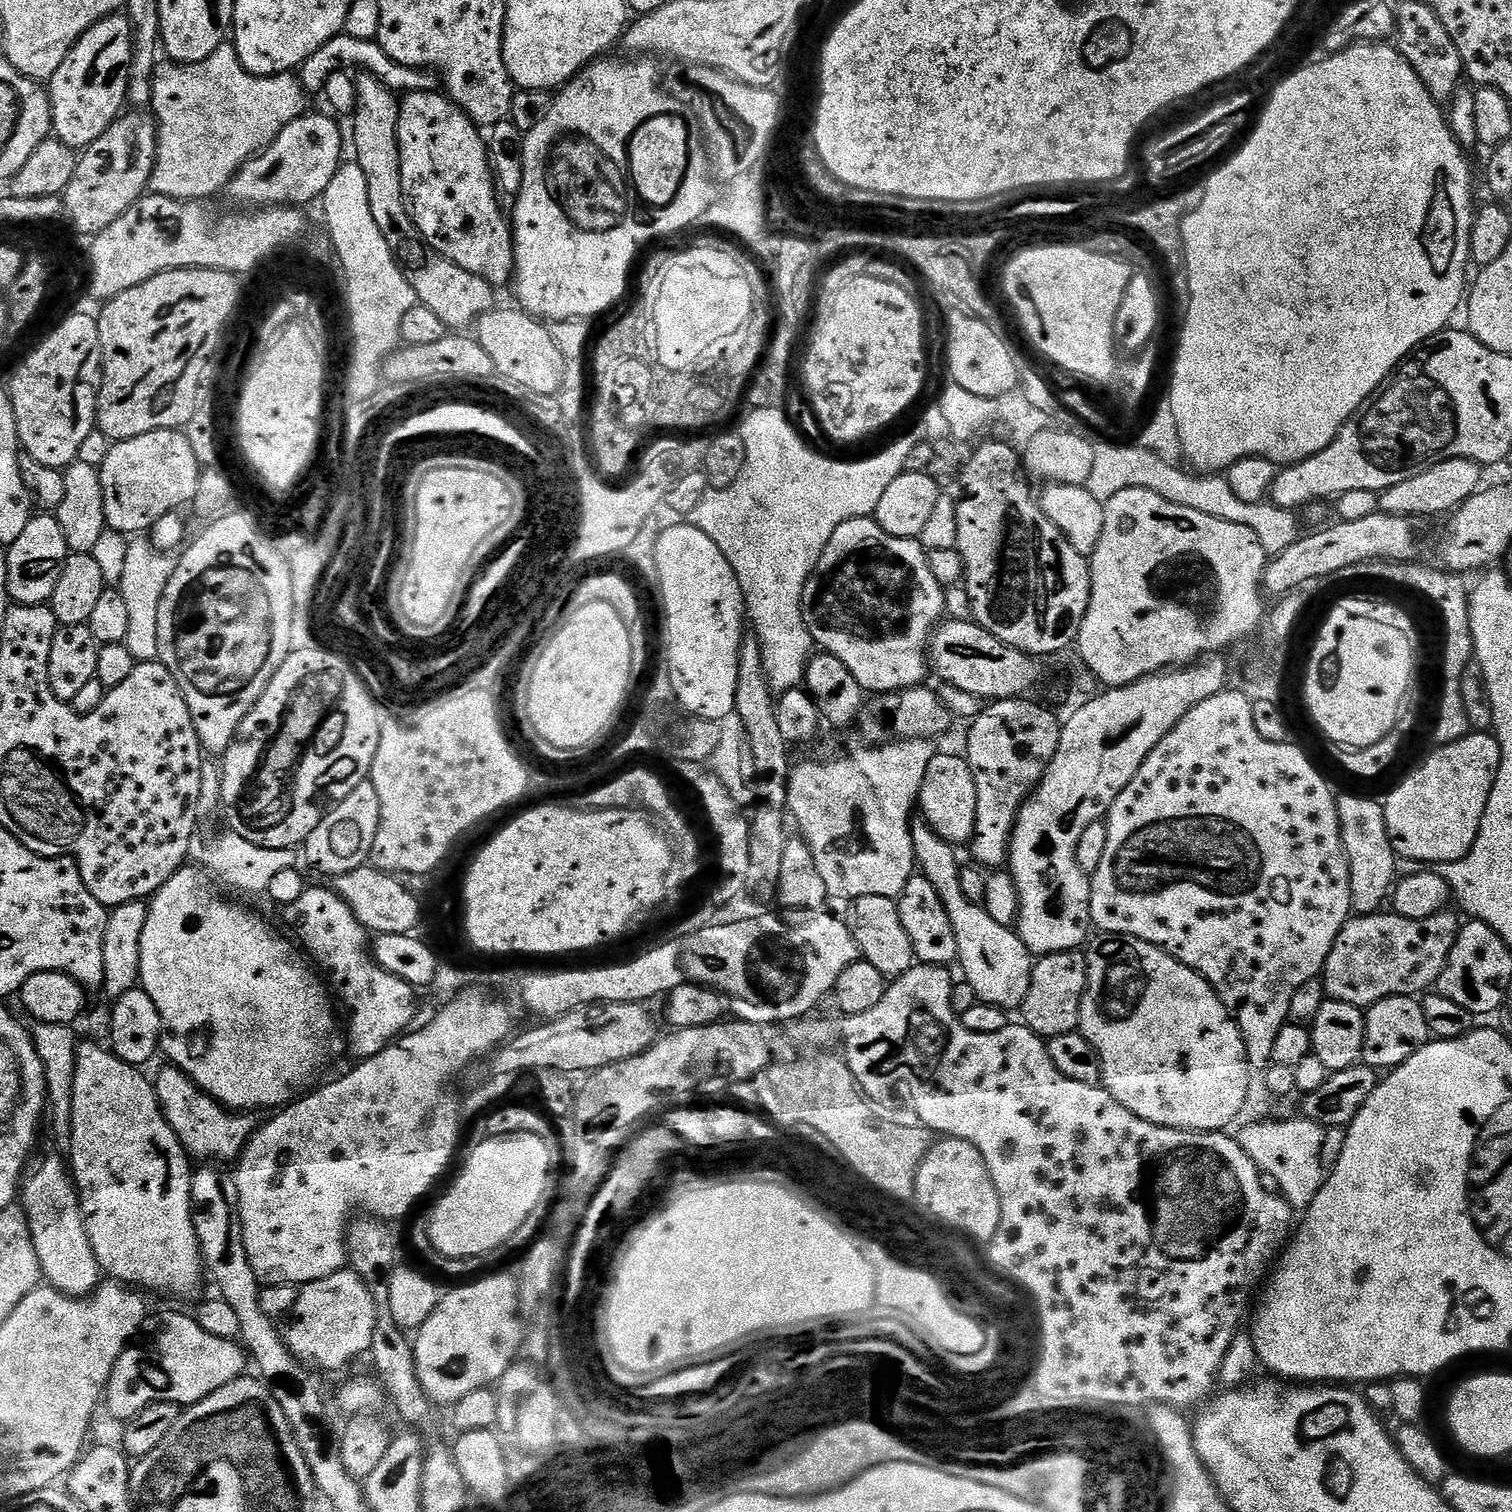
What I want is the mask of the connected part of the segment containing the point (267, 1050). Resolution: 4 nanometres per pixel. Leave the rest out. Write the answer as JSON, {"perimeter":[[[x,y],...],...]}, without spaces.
{"perimeter":[[[185,866],[179,868],[158,889],[155,896],[151,897],[148,904],[146,930],[142,930],[140,939],[138,984],[146,994],[150,994],[150,998],[154,998],[154,1006],[158,1006],[158,1014],[162,1018],[160,1046],[163,1055],[168,1055],[167,1063],[171,1067],[179,1068],[196,1083],[201,1092],[212,1096],[229,1110],[235,1110],[241,1114],[256,1114],[259,1113],[259,1108],[280,1110],[293,1103],[301,1094],[307,1093],[321,1079],[319,1076],[343,1052],[346,1052],[346,1036],[342,1031],[342,1024],[336,1021],[336,1012],[332,1009],[334,1000],[329,989],[322,983],[321,977],[310,967],[309,961],[298,951],[297,945],[291,939],[288,941],[286,937],[279,936],[262,917],[255,916],[250,909],[243,908],[240,904],[231,904],[226,897],[220,896],[219,891],[221,892],[221,889],[217,887],[207,872],[196,866]]]}

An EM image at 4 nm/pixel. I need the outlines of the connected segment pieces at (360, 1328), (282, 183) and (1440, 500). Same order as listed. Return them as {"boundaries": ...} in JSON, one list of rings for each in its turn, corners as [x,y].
{"boundaries":[[[[353,1270],[335,1272],[303,1285],[282,1335],[288,1349],[305,1365],[336,1372],[360,1355],[371,1353],[374,1338],[375,1304],[363,1279]]],[[[305,114],[290,122],[272,144],[240,167],[226,189],[227,195],[248,204],[244,206],[305,206],[311,200],[319,201],[330,186],[330,178],[340,169],[344,148],[346,152],[345,133],[343,136],[337,121],[328,116]]],[[[1447,460],[1414,478],[1406,478],[1406,482],[1398,482],[1398,486],[1390,486],[1385,492],[1379,493],[1379,511],[1395,516],[1440,516],[1451,514],[1460,505],[1477,492],[1481,491],[1480,484],[1481,465],[1473,460]]]]}

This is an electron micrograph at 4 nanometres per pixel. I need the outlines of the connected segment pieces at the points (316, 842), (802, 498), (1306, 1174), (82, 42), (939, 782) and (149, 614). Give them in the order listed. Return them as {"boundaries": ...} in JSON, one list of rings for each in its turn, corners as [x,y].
{"boundaries":[[[[366,779],[354,786],[346,798],[335,801],[331,807],[329,812],[327,809],[321,815],[318,826],[314,826],[314,834],[310,834],[310,838],[302,845],[302,856],[318,871],[335,878],[369,863],[374,838],[378,838],[378,790],[374,790],[371,779]]],[[[783,407],[747,413],[744,425],[738,428],[746,448],[745,468],[728,489],[707,492],[690,517],[691,524],[702,530],[702,534],[706,534],[706,538],[710,538],[718,550],[722,550],[726,562],[730,562],[738,578],[747,619],[751,627],[752,624],[756,627],[754,635],[762,646],[762,662],[766,666],[768,685],[776,694],[804,684],[808,662],[814,655],[814,641],[802,618],[802,594],[806,590],[806,582],[812,577],[812,571],[822,558],[822,550],[826,550],[826,542],[834,538],[834,530],[838,530],[842,522],[863,516],[871,517],[882,494],[886,494],[890,487],[890,482],[905,472],[906,457],[910,455],[910,450],[937,435],[935,422],[924,420],[909,436],[894,441],[877,456],[869,460],[852,460],[847,464],[844,460],[819,456],[814,449],[808,448],[807,442],[792,429],[784,413]]],[[[1307,1118],[1270,1120],[1266,1124],[1248,1124],[1238,1133],[1242,1150],[1265,1177],[1272,1176],[1285,1200],[1296,1210],[1307,1210],[1324,1184],[1326,1171],[1322,1166],[1325,1134],[1323,1124]]],[[[117,14],[100,20],[66,54],[62,66],[47,85],[52,104],[52,132],[73,150],[89,148],[117,116],[125,111],[128,99],[128,68],[132,65],[132,24],[127,15]]],[[[941,751],[926,769],[918,801],[923,820],[938,833],[945,842],[953,846],[967,845],[976,835],[978,822],[978,790],[974,786],[972,767],[963,755],[951,756]]],[[[136,538],[129,543],[126,567],[122,570],[118,590],[130,614],[130,626],[126,630],[123,644],[137,662],[156,660],[158,657],[158,602],[162,602],[162,594],[170,582],[173,567],[173,557],[152,547],[147,539]]]]}

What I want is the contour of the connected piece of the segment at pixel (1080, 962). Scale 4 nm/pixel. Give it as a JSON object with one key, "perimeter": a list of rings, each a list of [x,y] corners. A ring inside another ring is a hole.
{"perimeter":[[[1083,951],[1055,952],[1033,963],[1030,990],[1022,1005],[1022,1023],[1035,1036],[1051,1038],[1080,1027],[1080,1011],[1088,985],[1088,958]]]}

